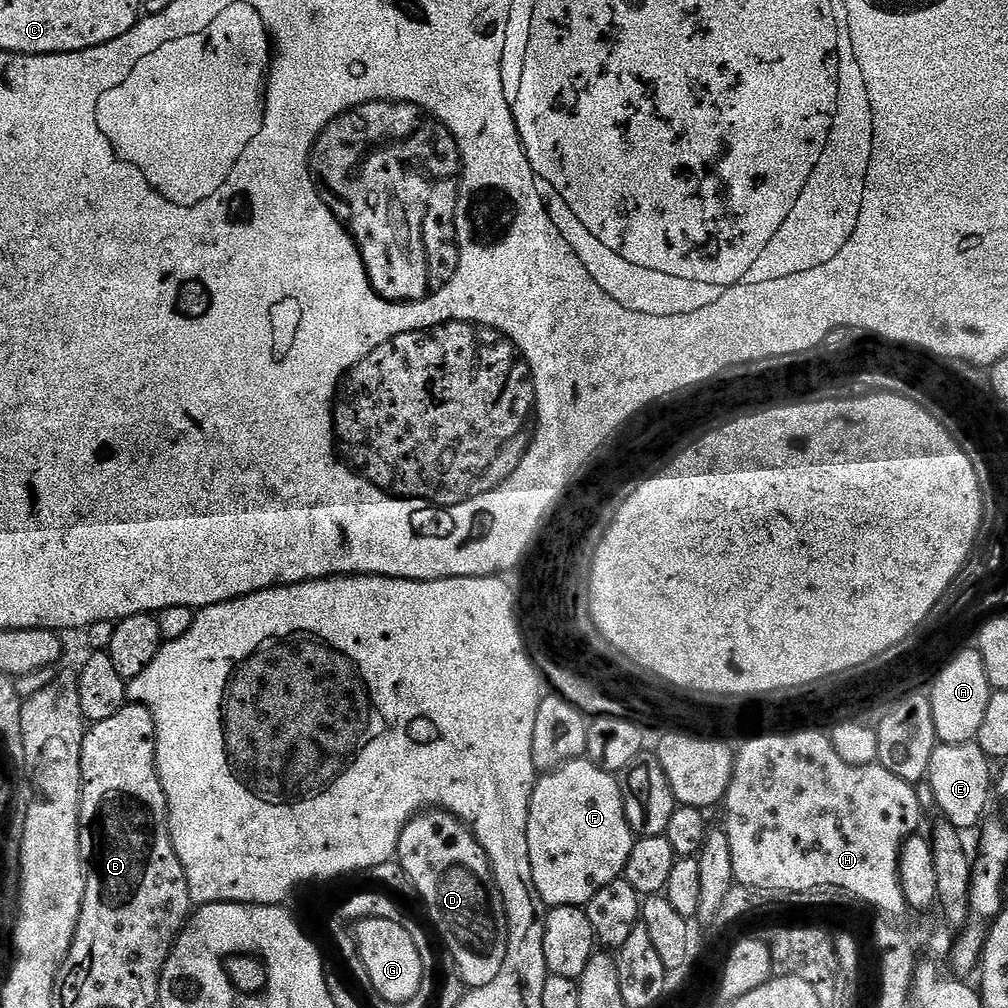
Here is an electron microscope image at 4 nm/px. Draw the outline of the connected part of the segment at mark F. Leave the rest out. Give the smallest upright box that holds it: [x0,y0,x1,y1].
[522,758,634,908]

